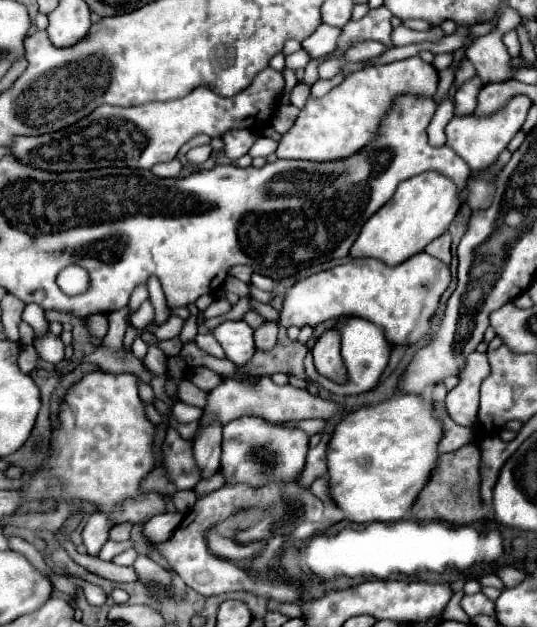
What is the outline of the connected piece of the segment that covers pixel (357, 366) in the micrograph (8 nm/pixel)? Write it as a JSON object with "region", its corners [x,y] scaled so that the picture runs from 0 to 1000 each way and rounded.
{"region":[[[654,504],[654,507],[642,507],[642,510],[631,510],[624,520],[620,520],[631,533],[635,533],[635,568],[639,568],[639,577],[646,584],[646,593],[650,593],[650,612],[624,612],[624,609],[609,609],[609,603],[594,600],[594,593],[587,593],[583,587],[583,577],[579,577],[579,565],[568,568],[568,596],[572,596],[572,612],[579,609],[590,609],[598,612],[609,625],[616,628],[635,628],[635,632],[661,632],[661,628],[672,628],[672,625],[683,625],[691,619],[698,619],[706,600],[713,596],[717,584],[721,584],[721,574],[724,574],[724,565],[728,565],[728,555],[713,536],[713,526],[698,517],[691,517],[687,510],[676,510],[676,507],[665,507],[665,504]]]}

